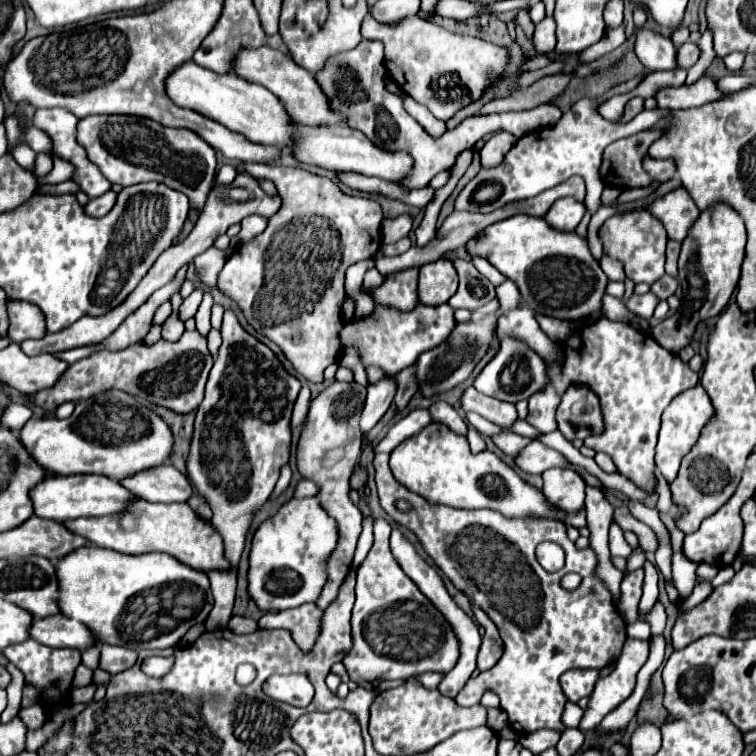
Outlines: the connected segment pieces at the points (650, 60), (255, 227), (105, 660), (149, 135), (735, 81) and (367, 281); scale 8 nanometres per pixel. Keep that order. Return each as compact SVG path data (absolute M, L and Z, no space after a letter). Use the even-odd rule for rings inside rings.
M637 29L637 41L635 41L635 53L639 57L639 61L649 67L651 71L663 71L663 69L675 69L677 63L675 63L675 45L651 31L651 29Z
M253 215L253 217L243 219L243 221L241 221L241 231L239 231L239 235L231 239L231 247L237 247L237 245L241 245L241 243L245 243L245 241L251 241L255 235L263 233L265 227L267 227L267 219L265 219L265 217L255 217L255 215Z
M103 645L101 647L101 663L99 667L109 671L111 675L121 673L137 663L137 651L129 647L113 647L113 645Z
M91 115L77 123L77 141L85 147L87 159L111 181L123 187L145 181L159 181L189 197L191 209L201 213L205 199L215 185L215 151L197 133L163 127L151 119L127 115Z
M729 75L729 77L723 77L723 79L717 81L721 93L733 93L733 91L739 91L739 89L749 87L753 83L755 83L755 79L743 77L743 75Z
M372 268L365 273L363 284L366 288L373 288L380 286L383 283L383 280L384 278L377 268Z

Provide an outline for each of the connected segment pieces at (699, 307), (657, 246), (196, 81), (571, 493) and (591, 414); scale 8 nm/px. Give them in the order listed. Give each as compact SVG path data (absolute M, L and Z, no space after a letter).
M715 205L699 215L697 223L691 227L687 239L683 241L679 257L677 281L683 289L681 307L665 317L659 325L651 327L651 337L669 353L679 355L679 351L691 343L697 325L705 319L717 317L727 307L739 281L741 263L745 257L745 239L747 235L743 221L731 207Z
M631 211L625 215L613 215L607 219L601 227L601 237L603 237L603 247L607 253L613 253L617 259L623 261L625 275L633 279L635 283L655 283L665 275L665 243L667 243L667 233L659 219L653 219L651 213L647 211Z
M193 61L175 69L169 75L165 85L167 85L167 93L175 105L193 109L193 111L225 125L227 129L245 135L249 141L253 141L257 145L273 145L281 153L291 153L289 127L293 125L293 119L289 119L289 113L285 111L285 107L281 107L281 101L265 87L251 83L235 73L219 75L215 71L199 67Z
M549 469L543 473L543 495L567 513L585 507L585 481L569 469Z
M569 385L557 407L557 427L569 439L585 439L604 429L599 398L585 385Z

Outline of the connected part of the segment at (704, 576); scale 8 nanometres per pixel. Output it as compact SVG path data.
M701 563L699 567L697 567L697 581L713 581L713 577L717 575L717 567L713 567L713 565L707 565L707 563Z

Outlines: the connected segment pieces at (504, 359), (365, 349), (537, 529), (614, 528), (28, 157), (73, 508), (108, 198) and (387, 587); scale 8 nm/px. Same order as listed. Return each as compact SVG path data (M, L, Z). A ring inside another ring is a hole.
M503 337L493 359L475 377L473 387L481 391L483 395L491 395L491 397L497 397L509 403L517 403L517 401L529 399L529 395L541 391L547 383L549 383L549 377L547 377L545 361L527 343L513 339L513 337Z
M419 303L409 313L377 305L373 319L345 323L341 331L341 347L345 349L347 345L357 345L363 365L379 365L381 369L385 369L385 373L393 375L413 365L421 353L429 351L431 347L437 347L439 343L445 343L445 339L449 339L449 331L453 331L455 325L457 321L453 319L453 309L447 303L437 307L427 307Z
M377 453L373 467L381 507L397 523L409 527L419 537L439 569L459 591L485 609L503 637L505 651L497 665L479 673L479 677L469 679L455 701L463 707L471 707L479 703L485 689L493 689L501 697L501 709L507 713L509 725L515 731L533 733L545 727L563 733L565 725L561 715L567 697L561 689L559 677L569 669L603 669L605 665L615 663L627 639L625 621L615 609L611 591L605 587L603 579L597 577L599 561L595 551L591 547L579 549L567 539L565 525L555 519L509 519L493 509L469 511L429 503L393 477L389 453ZM401 499L411 505L409 511L399 511L395 507ZM543 541L561 543L565 549L567 559L561 571L549 573L539 565L535 547ZM567 573L583 577L575 591L561 587L561 577ZM487 585L489 589L485 589Z
M613 523L609 529L609 551L611 551L611 555L625 557L625 559L631 555L631 547L627 545L627 541L623 537L623 529L617 523Z
M21 139L17 141L17 147L11 151L11 155L15 157L15 161L17 161L21 167L25 167L25 169L33 169L35 151L33 151L27 143L23 143Z
M57 475L33 487L31 499L33 499L37 517L65 523L79 517L119 515L121 511L125 511L125 507L129 507L129 503L133 503L133 499L139 499L139 497L129 493L129 489L121 487L119 481L113 481L105 475L67 475L67 477Z
M107 191L105 195L97 197L97 199L91 199L87 205L85 205L85 213L89 213L91 217L103 217L107 215L111 209L113 209L113 203L117 201L117 193L113 191Z
M375 519L373 533L375 543L356 571L356 599L351 619L353 647L343 659L351 681L371 691L385 679L409 679L425 671L451 671L461 655L459 639L453 633L451 623L437 613L437 607L421 595L417 585L401 571L397 559L393 559L393 553L389 551L389 521Z

